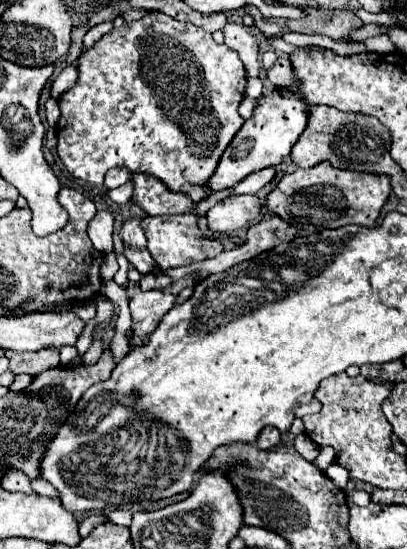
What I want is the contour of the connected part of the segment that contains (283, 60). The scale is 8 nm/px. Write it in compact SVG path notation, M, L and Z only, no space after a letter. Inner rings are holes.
M282 53L276 63L268 69L266 77L276 85L276 87L286 87L286 85L294 85L296 79L294 79L294 73L292 73L292 65L290 65L290 59L286 53Z

